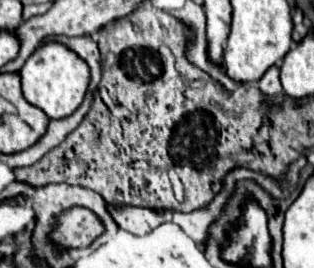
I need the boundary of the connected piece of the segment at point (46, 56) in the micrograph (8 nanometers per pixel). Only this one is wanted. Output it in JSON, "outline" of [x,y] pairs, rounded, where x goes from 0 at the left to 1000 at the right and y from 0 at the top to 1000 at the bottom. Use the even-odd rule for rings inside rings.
{"outline":[[[178,153],[127,168],[64,257],[76,369],[96,392],[134,407],[153,429],[153,444],[204,444],[248,407],[280,332],[280,287],[287,272],[274,235],[236,190]]]}

